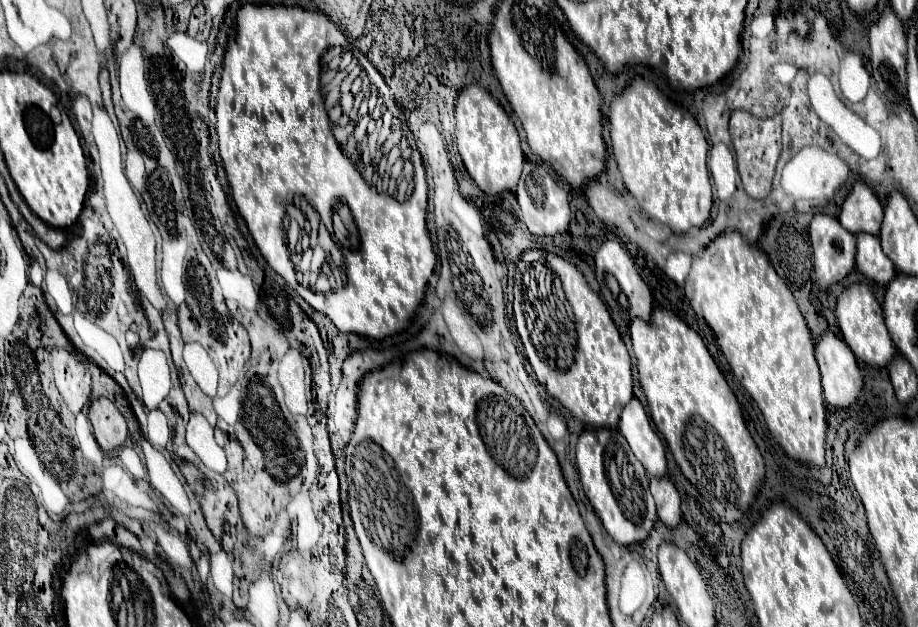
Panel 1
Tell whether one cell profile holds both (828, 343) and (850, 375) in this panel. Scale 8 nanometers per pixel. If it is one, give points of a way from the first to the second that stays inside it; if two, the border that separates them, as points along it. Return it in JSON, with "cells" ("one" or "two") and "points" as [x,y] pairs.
{"cells":"one","points":[[851,373]]}

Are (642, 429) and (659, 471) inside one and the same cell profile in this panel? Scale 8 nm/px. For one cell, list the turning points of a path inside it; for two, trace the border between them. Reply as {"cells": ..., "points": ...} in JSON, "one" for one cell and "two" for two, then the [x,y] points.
{"cells":"one","points":[[659,449]]}

